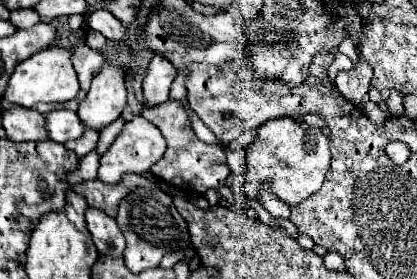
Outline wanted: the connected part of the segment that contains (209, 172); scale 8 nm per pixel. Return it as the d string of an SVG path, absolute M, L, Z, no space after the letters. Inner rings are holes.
M169 98L167 102L155 108L147 108L143 112L143 118L155 124L161 130L163 138L167 140L167 150L163 158L151 166L151 174L157 180L163 180L183 192L197 192L197 194L205 194L209 188L217 188L227 182L227 178L231 176L231 166L227 162L225 148L219 144L205 144L197 138L195 130L191 128L187 106Z

